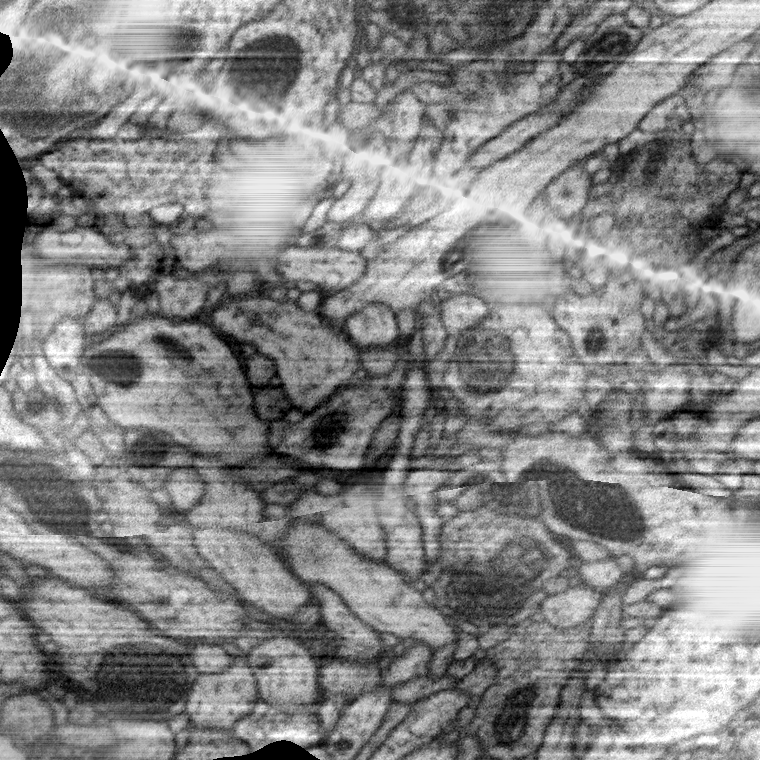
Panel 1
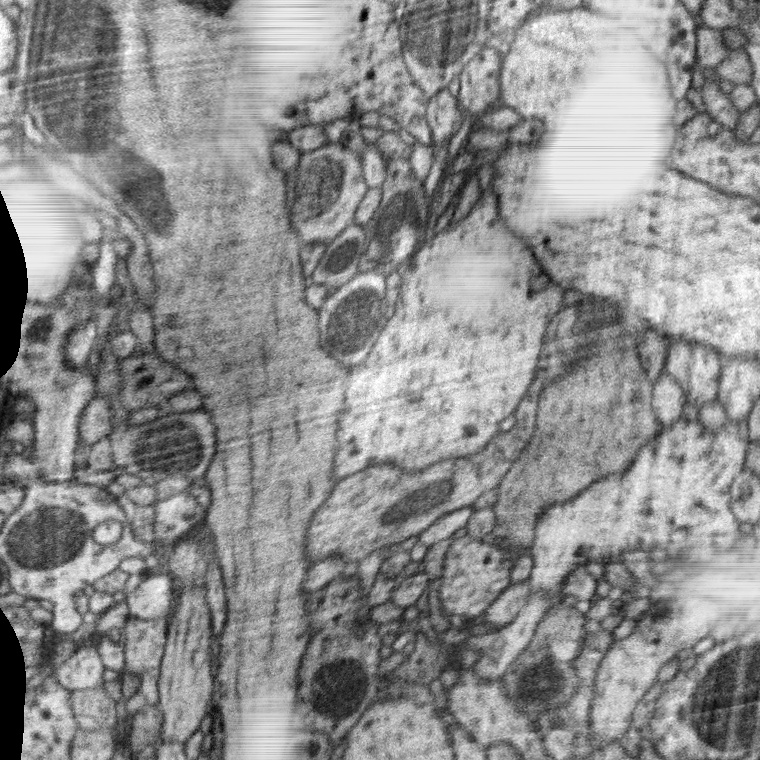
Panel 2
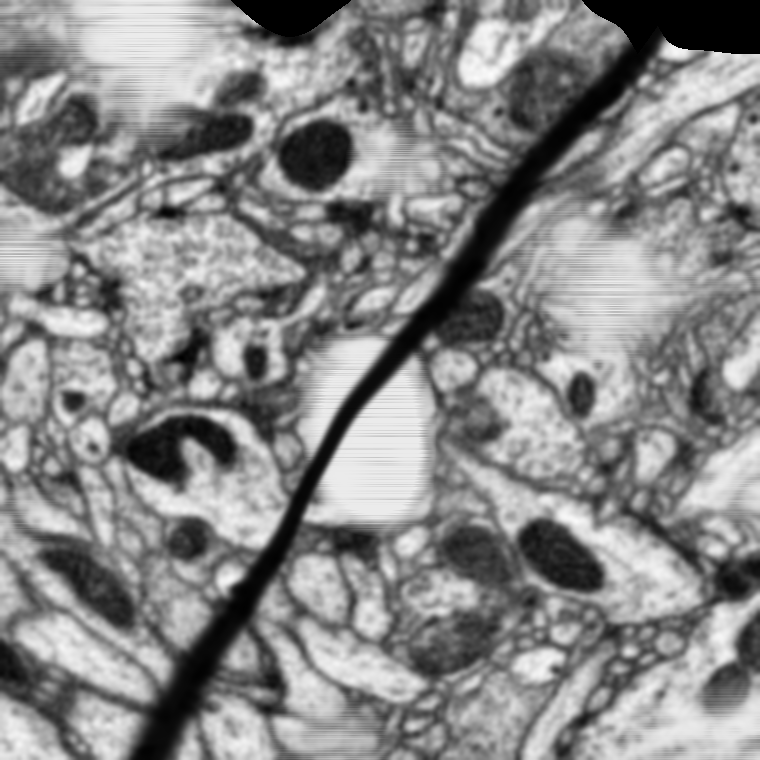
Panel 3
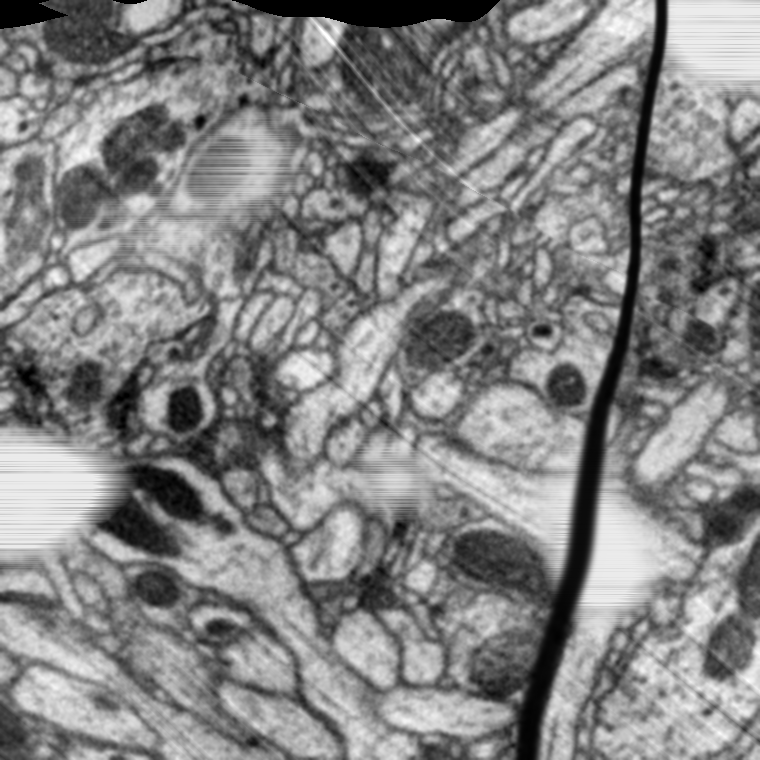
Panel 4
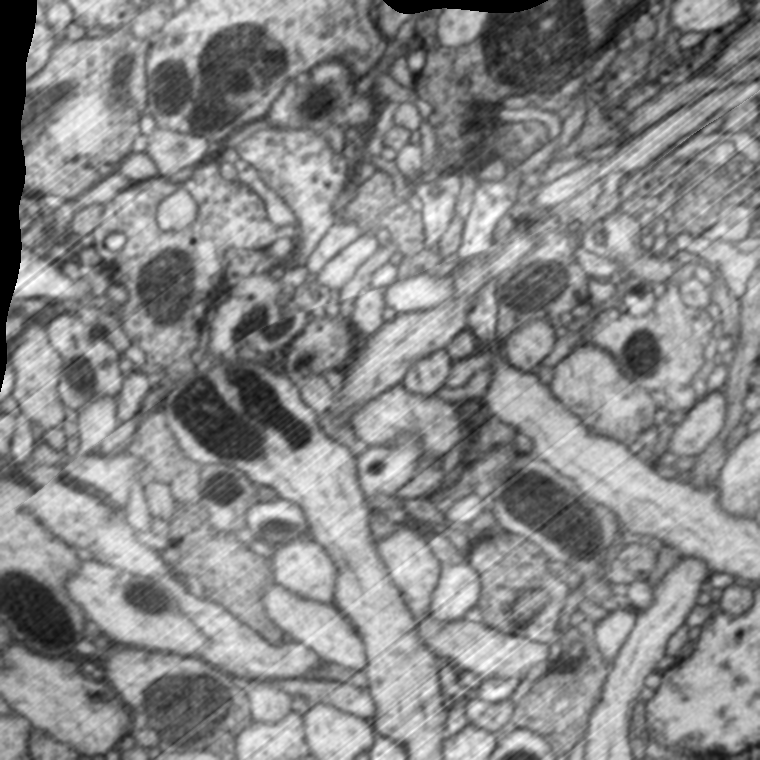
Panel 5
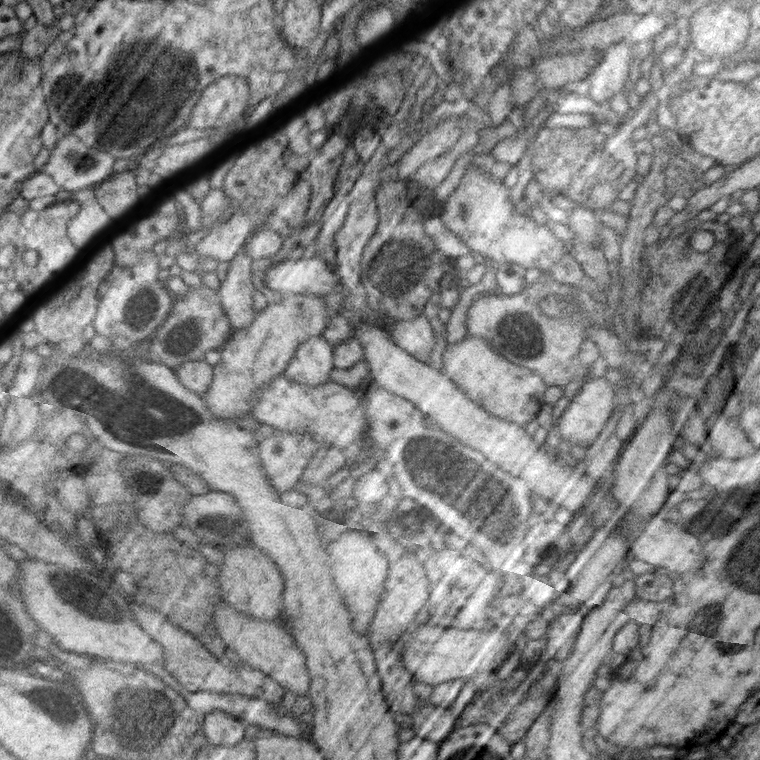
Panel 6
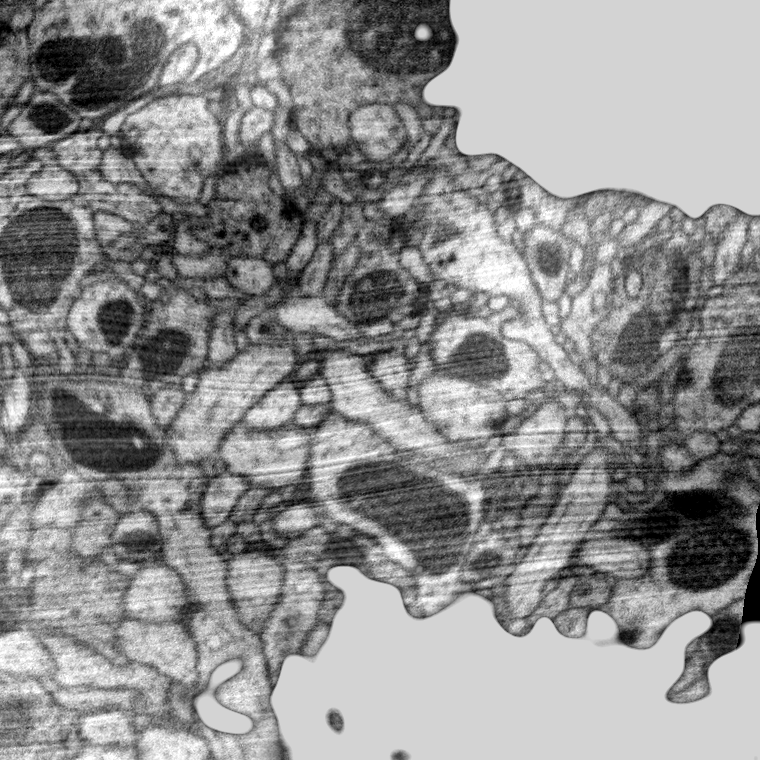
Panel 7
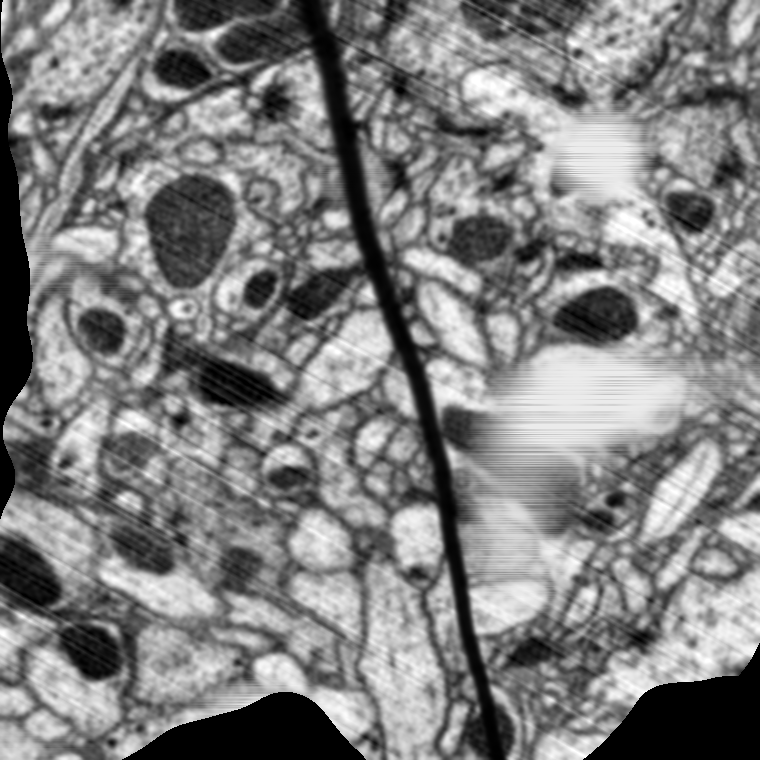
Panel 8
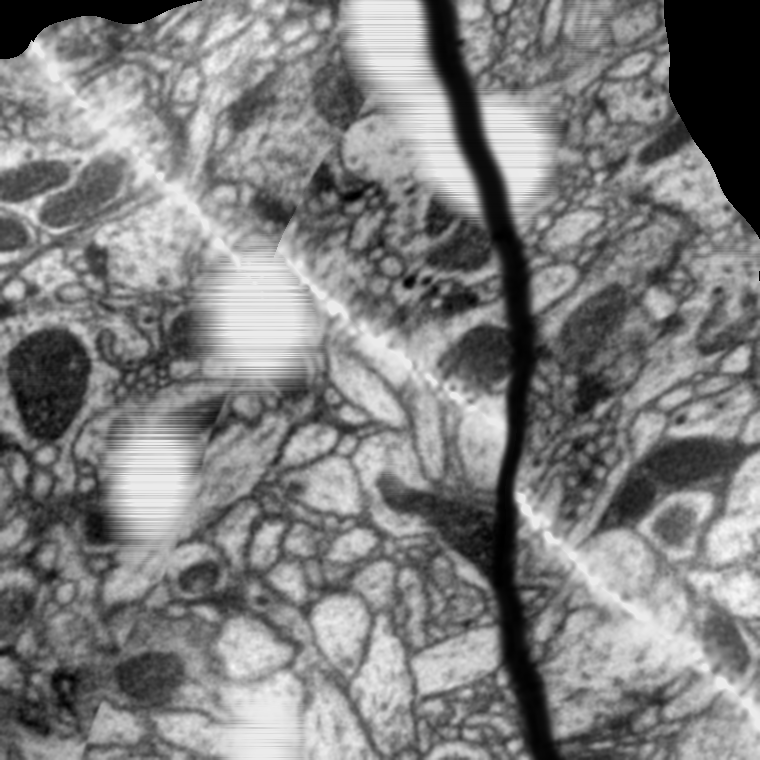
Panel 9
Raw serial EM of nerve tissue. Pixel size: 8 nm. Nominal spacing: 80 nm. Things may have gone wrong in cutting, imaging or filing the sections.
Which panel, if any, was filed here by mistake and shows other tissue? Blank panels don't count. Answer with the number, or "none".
2

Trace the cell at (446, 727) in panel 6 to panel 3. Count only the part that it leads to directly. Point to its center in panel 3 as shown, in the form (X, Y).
(429, 743)

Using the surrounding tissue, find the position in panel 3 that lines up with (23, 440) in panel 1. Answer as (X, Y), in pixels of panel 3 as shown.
(57, 526)

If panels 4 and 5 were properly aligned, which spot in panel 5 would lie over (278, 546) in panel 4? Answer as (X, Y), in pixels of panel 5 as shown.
(340, 448)

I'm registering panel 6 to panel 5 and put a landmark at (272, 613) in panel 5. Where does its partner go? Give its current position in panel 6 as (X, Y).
(214, 620)

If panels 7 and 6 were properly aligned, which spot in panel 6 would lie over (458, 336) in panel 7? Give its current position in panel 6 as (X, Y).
(490, 316)

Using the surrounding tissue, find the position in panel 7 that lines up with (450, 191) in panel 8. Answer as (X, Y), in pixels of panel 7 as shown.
(344, 246)

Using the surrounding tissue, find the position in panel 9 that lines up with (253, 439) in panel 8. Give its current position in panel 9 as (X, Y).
(128, 584)

